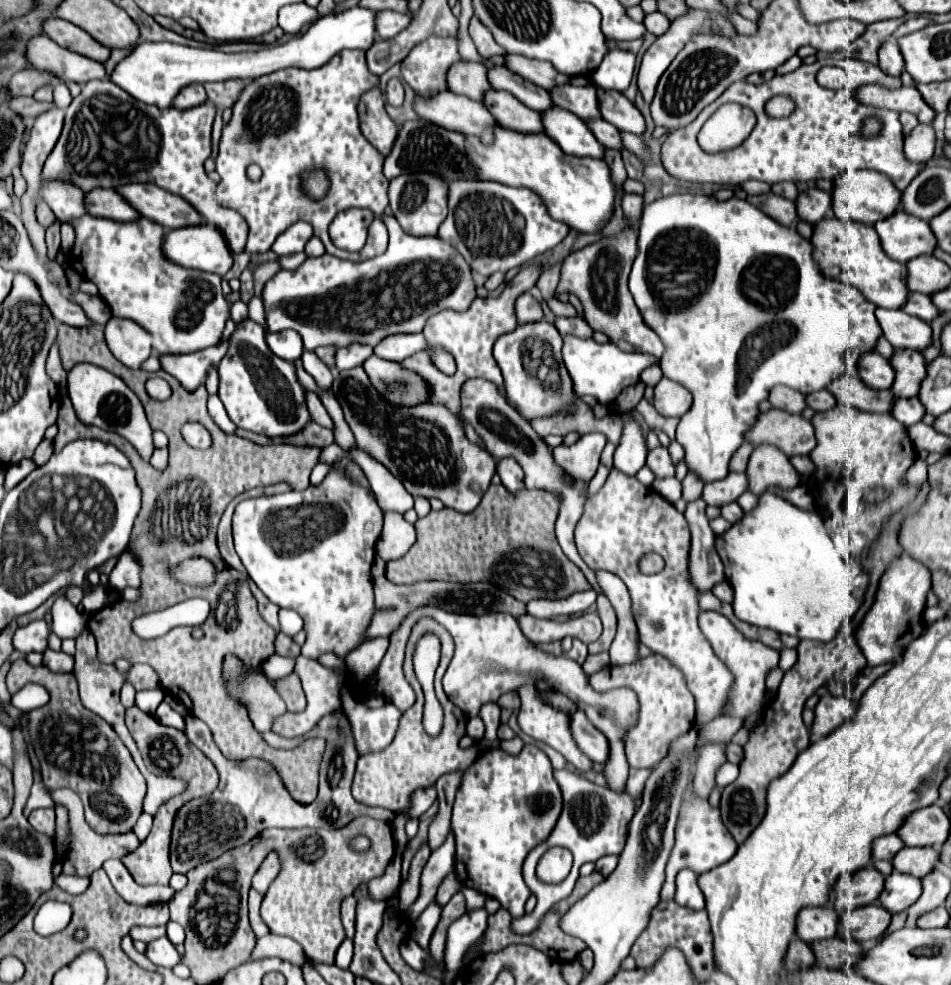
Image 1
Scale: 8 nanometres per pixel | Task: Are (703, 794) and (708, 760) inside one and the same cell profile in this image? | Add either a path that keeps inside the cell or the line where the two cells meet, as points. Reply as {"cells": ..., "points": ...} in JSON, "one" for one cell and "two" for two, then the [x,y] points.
{"cells":"one","points":[[700,777]]}

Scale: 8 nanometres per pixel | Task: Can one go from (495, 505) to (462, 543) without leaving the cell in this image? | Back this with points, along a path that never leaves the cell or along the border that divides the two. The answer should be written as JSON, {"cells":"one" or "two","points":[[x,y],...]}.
{"cells":"one","points":[[493,527],[481,543]]}

